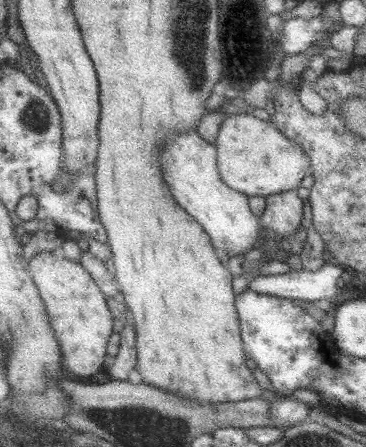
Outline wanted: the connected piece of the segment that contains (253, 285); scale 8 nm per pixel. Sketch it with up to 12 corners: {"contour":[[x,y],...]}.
{"contour":[[341,266],[259,274],[246,290],[310,303],[348,300]]}

